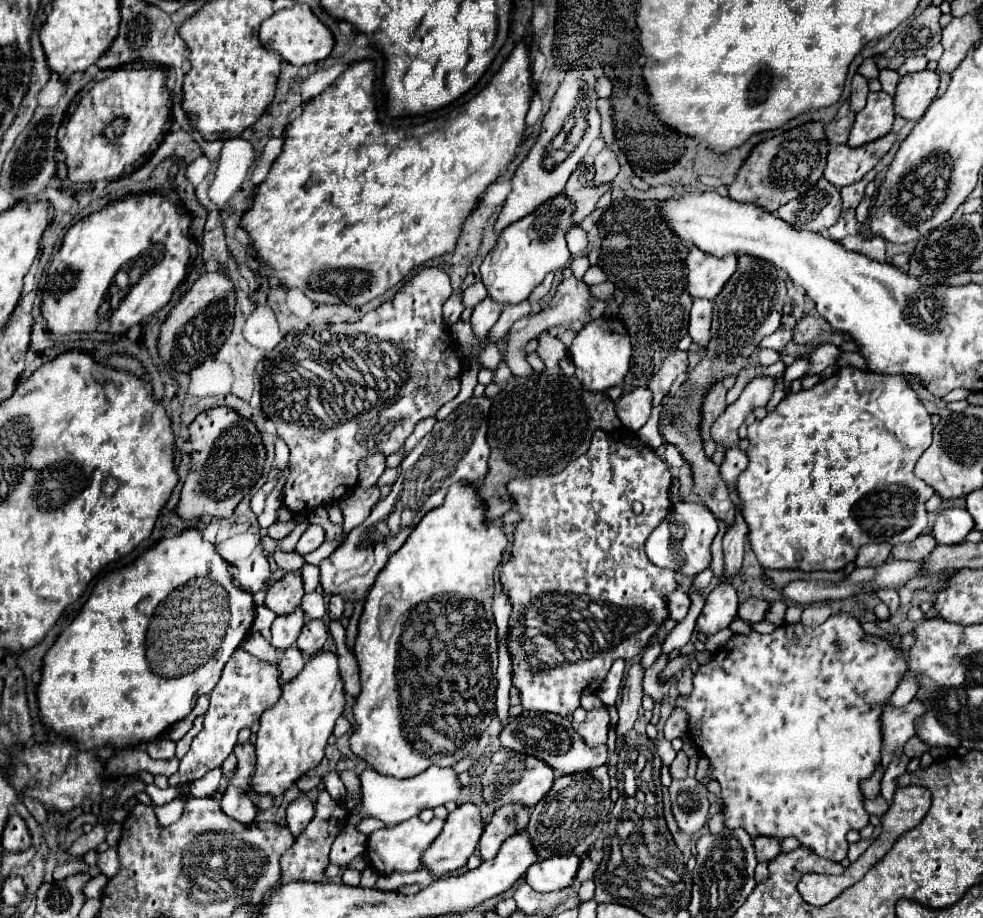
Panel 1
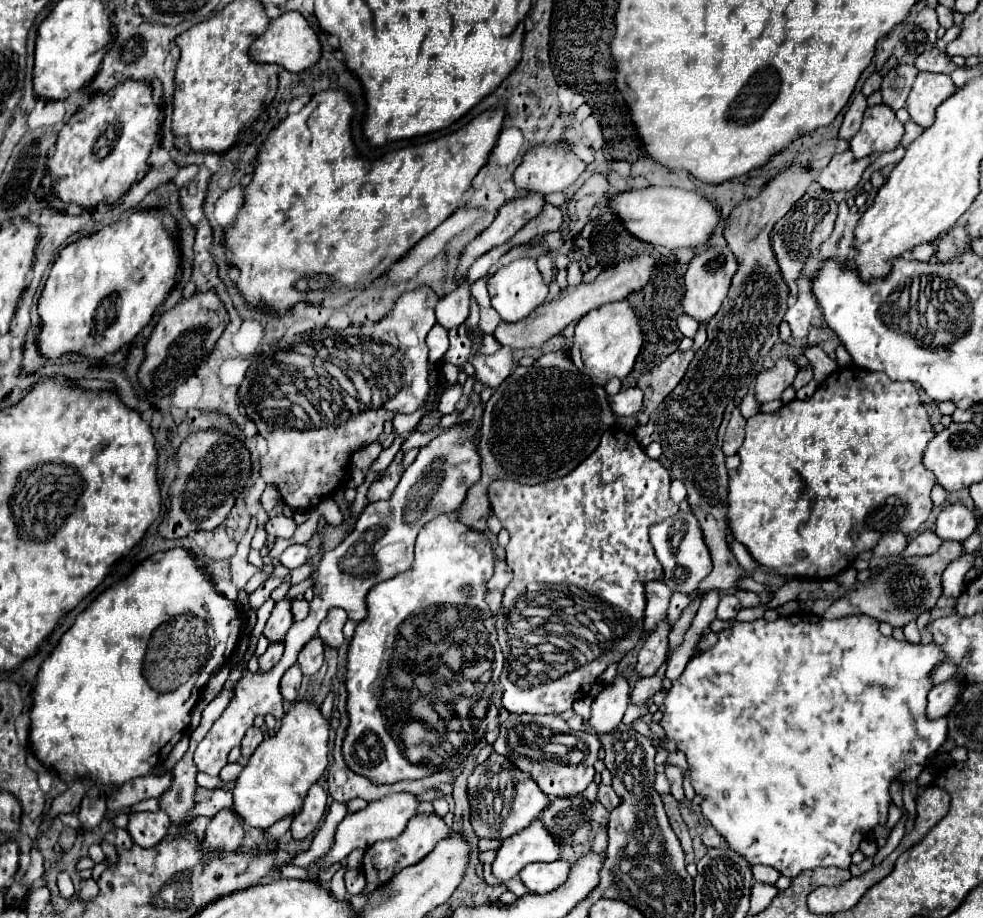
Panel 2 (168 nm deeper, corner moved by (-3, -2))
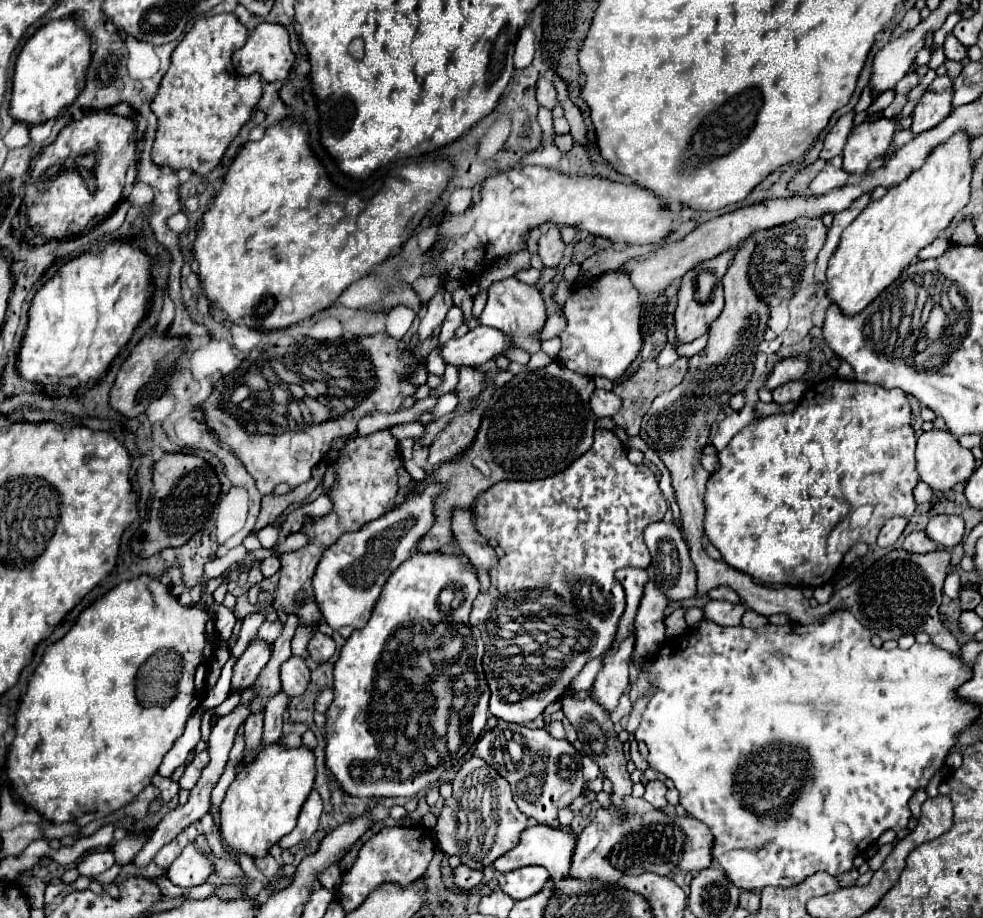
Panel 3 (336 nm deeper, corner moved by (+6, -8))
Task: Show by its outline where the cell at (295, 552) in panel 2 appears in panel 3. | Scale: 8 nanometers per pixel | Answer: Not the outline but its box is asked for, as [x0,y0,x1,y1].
[260,557,280,579]

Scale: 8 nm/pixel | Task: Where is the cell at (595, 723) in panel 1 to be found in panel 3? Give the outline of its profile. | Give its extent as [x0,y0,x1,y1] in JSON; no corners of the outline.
[592,635,634,713]

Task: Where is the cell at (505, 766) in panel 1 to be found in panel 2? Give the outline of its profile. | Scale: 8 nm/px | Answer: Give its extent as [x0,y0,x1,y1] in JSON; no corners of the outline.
[467,753,549,839]

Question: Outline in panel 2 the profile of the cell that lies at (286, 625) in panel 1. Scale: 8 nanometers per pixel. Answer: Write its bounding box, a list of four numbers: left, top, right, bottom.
[259,641,285,669]

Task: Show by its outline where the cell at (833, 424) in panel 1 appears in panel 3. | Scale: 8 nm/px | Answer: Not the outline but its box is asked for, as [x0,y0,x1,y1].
[704,377,918,587]

